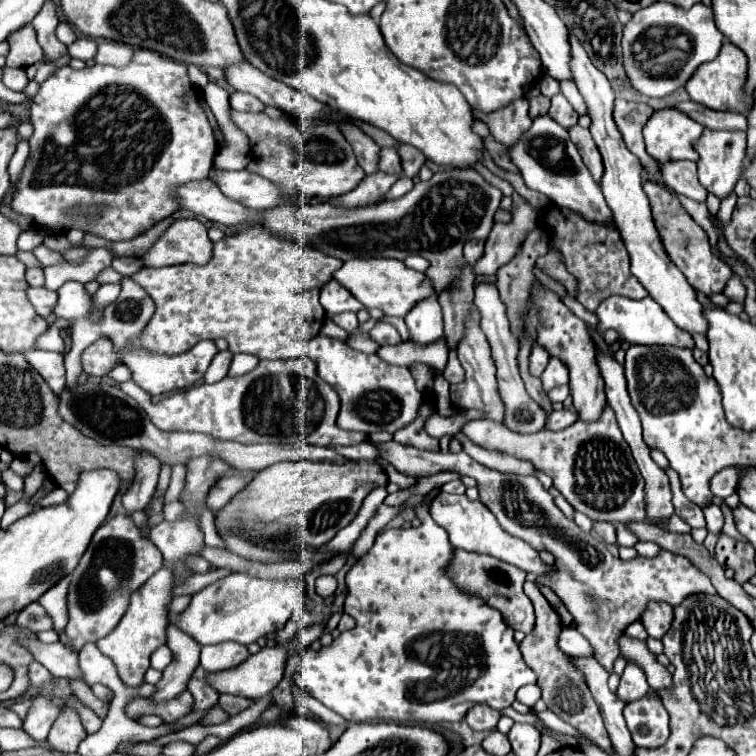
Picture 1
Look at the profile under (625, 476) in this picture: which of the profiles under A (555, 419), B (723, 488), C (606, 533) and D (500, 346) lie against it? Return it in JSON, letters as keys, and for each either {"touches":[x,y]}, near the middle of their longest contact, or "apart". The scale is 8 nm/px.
{"A":{"touches":[561,429]},"B":"apart","C":{"touches":[605,521]},"D":{"touches":[519,432]}}

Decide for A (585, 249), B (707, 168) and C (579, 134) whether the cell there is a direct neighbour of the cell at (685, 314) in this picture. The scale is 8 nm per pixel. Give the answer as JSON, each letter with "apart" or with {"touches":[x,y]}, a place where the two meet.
{"A":{"touches":[630,263]},"B":"apart","C":{"touches":[599,153]}}

